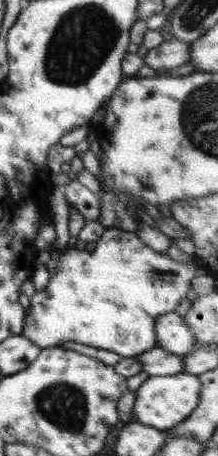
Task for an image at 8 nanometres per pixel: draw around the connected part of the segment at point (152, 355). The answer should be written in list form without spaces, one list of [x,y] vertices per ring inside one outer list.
[[[157,346],[134,357],[140,360],[142,371],[147,372],[151,377],[171,376],[184,372],[180,355],[171,354]]]

